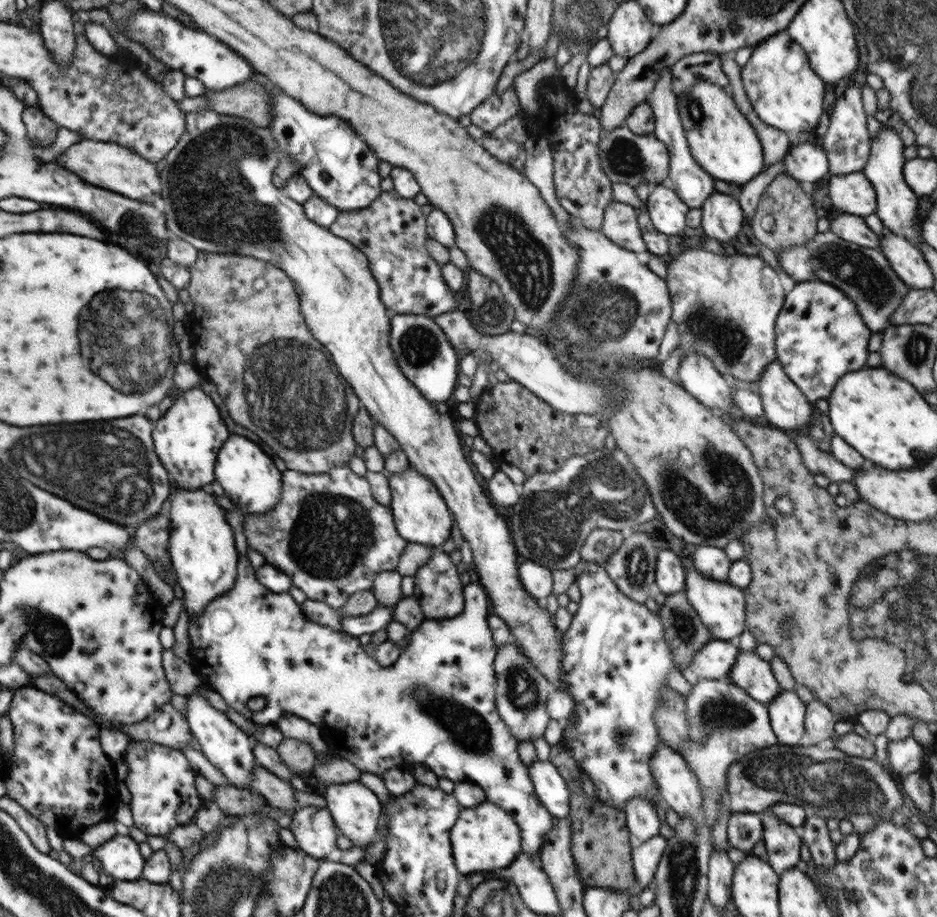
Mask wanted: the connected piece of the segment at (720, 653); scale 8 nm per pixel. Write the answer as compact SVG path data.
M712 638L696 653L694 660L682 668L682 674L691 685L701 678L730 681L738 653L739 647L735 641Z

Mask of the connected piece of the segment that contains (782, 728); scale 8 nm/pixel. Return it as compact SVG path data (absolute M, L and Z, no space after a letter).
M781 689L777 698L767 705L770 724L780 745L798 745L805 733L807 705L794 691Z

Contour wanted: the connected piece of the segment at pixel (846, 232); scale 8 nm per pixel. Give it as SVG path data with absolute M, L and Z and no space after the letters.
M842 213L830 221L829 230L848 242L854 242L858 246L866 246L882 253L882 249L880 249L881 236L872 232L863 217Z

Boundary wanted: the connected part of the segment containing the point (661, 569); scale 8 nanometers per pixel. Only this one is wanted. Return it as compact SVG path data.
M660 549L655 562L655 582L660 592L672 595L684 591L686 571L680 557L670 549Z

